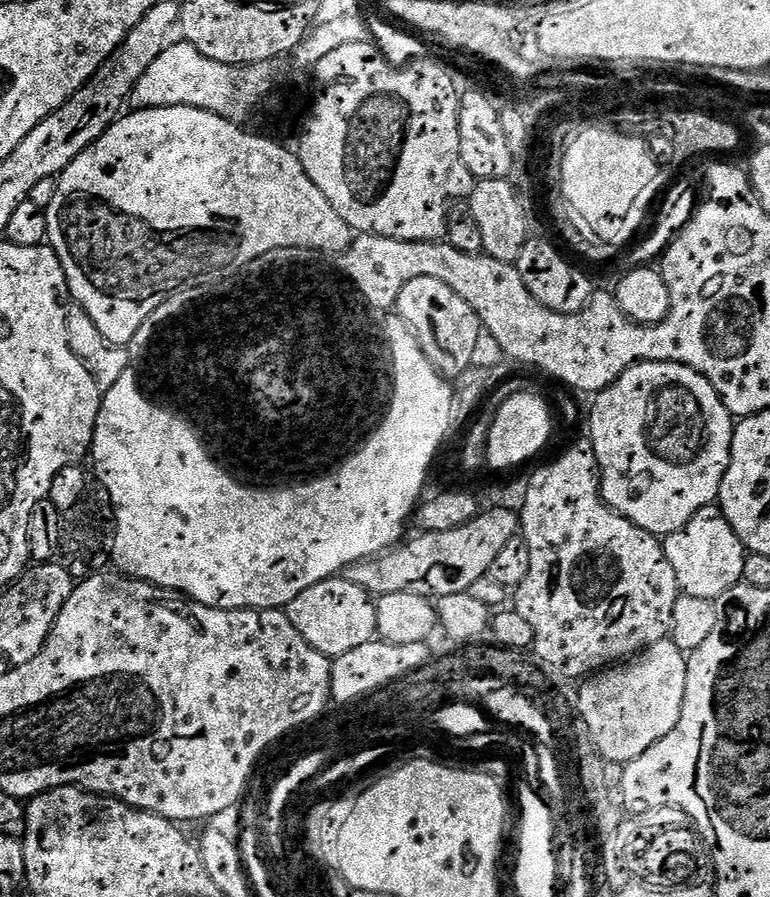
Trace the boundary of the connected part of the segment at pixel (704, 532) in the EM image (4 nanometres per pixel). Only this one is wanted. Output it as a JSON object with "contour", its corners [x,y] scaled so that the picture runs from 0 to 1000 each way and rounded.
{"contour":[[[934,565],[906,569],[886,591],[875,591],[861,599],[860,605],[870,631],[875,631],[875,644],[881,644],[881,653],[890,666],[930,671],[966,645],[966,605],[958,595],[953,595]]]}

